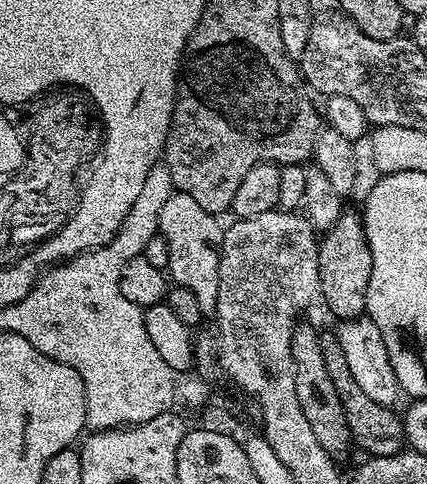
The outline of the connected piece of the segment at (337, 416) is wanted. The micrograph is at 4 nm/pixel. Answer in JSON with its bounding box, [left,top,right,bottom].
[290,323,350,454]

